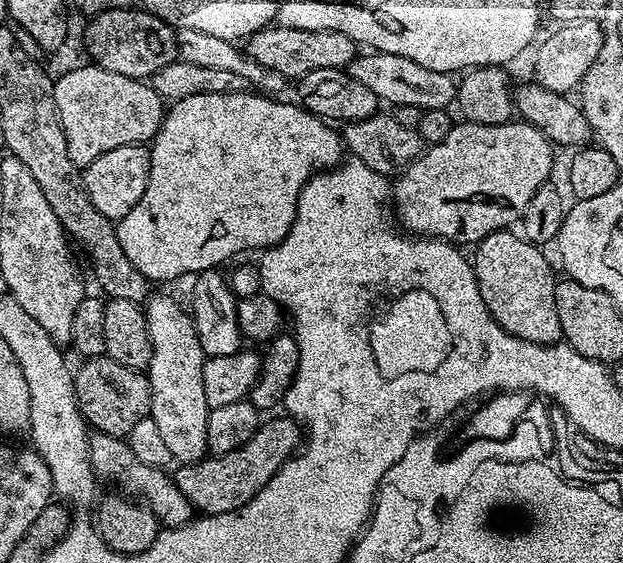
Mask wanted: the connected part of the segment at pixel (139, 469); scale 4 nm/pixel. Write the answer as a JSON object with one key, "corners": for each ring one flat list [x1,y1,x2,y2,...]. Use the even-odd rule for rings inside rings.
{"corners":[[94,432,90,436,90,464,94,467,94,475,99,481,111,480,119,484,121,491,131,498,141,498,156,514,159,525,177,526,186,524,192,519,192,509,188,498,180,494,169,475,165,476,162,468,140,462,129,448,127,441,121,436,109,436,103,432]]}

